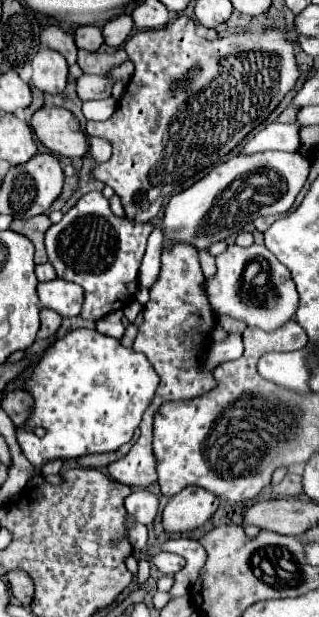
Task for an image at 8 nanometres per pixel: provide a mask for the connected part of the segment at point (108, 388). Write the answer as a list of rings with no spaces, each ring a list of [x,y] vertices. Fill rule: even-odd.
[[[76,329],[64,339],[56,339],[54,345],[40,357],[40,361],[30,369],[28,391],[34,395],[36,407],[26,427],[18,429],[18,443],[22,453],[34,467],[54,459],[76,459],[90,453],[116,451],[120,445],[128,443],[142,421],[142,413],[150,405],[160,379],[154,367],[142,353],[122,347],[118,339],[100,335],[96,329]],[[34,427],[46,431],[44,437],[34,435]]]

